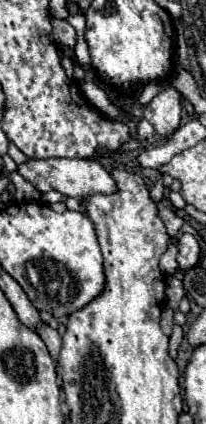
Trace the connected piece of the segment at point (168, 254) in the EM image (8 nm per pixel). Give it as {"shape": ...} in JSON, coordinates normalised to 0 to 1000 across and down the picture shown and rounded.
{"shape":[[[830,573],[772,616],[772,634],[791,649],[840,649],[859,639],[859,611],[850,606],[859,606],[859,578]]]}

